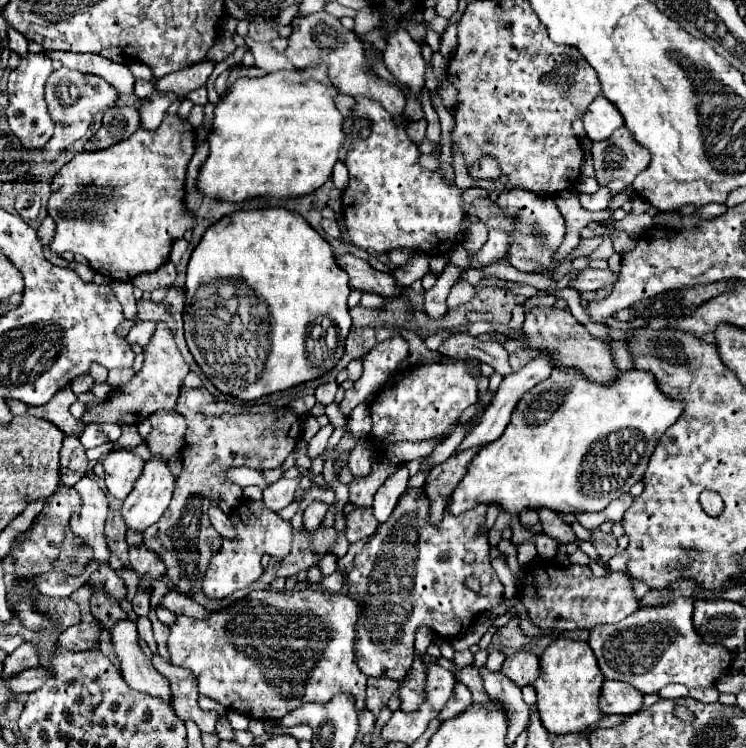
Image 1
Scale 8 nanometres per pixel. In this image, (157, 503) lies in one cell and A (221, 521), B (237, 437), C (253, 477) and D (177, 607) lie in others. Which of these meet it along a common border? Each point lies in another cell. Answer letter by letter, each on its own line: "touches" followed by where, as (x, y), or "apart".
A: apart
B: touches (166, 509)
C: apart
D: apart

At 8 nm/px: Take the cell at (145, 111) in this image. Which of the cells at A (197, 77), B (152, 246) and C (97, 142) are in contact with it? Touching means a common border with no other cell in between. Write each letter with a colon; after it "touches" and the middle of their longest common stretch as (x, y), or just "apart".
A: touches (167, 93)
B: touches (156, 127)
C: touches (139, 117)

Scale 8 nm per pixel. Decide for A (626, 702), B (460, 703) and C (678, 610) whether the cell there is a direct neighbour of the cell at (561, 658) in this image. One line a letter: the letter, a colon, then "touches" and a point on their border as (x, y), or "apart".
A: touches (599, 698)
B: apart
C: touches (596, 659)

